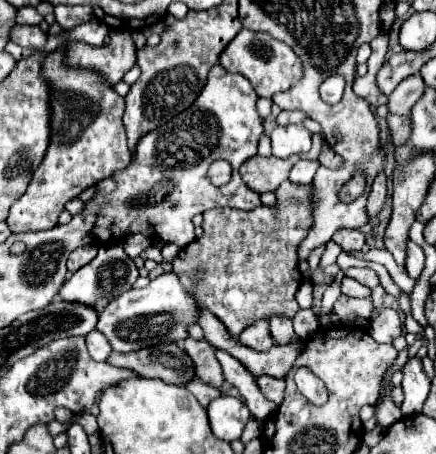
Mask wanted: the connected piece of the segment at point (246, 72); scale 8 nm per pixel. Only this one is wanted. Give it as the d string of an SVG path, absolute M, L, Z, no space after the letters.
M246 28L240 30L230 40L230 44L224 48L224 52L220 54L220 64L228 72L236 72L236 74L246 76L260 98L272 98L272 94L288 90L290 86L294 86L302 78L302 70L304 70L302 62L298 60L298 56L294 54L294 50L290 46L286 46L280 40L270 38L268 34L252 32Z

